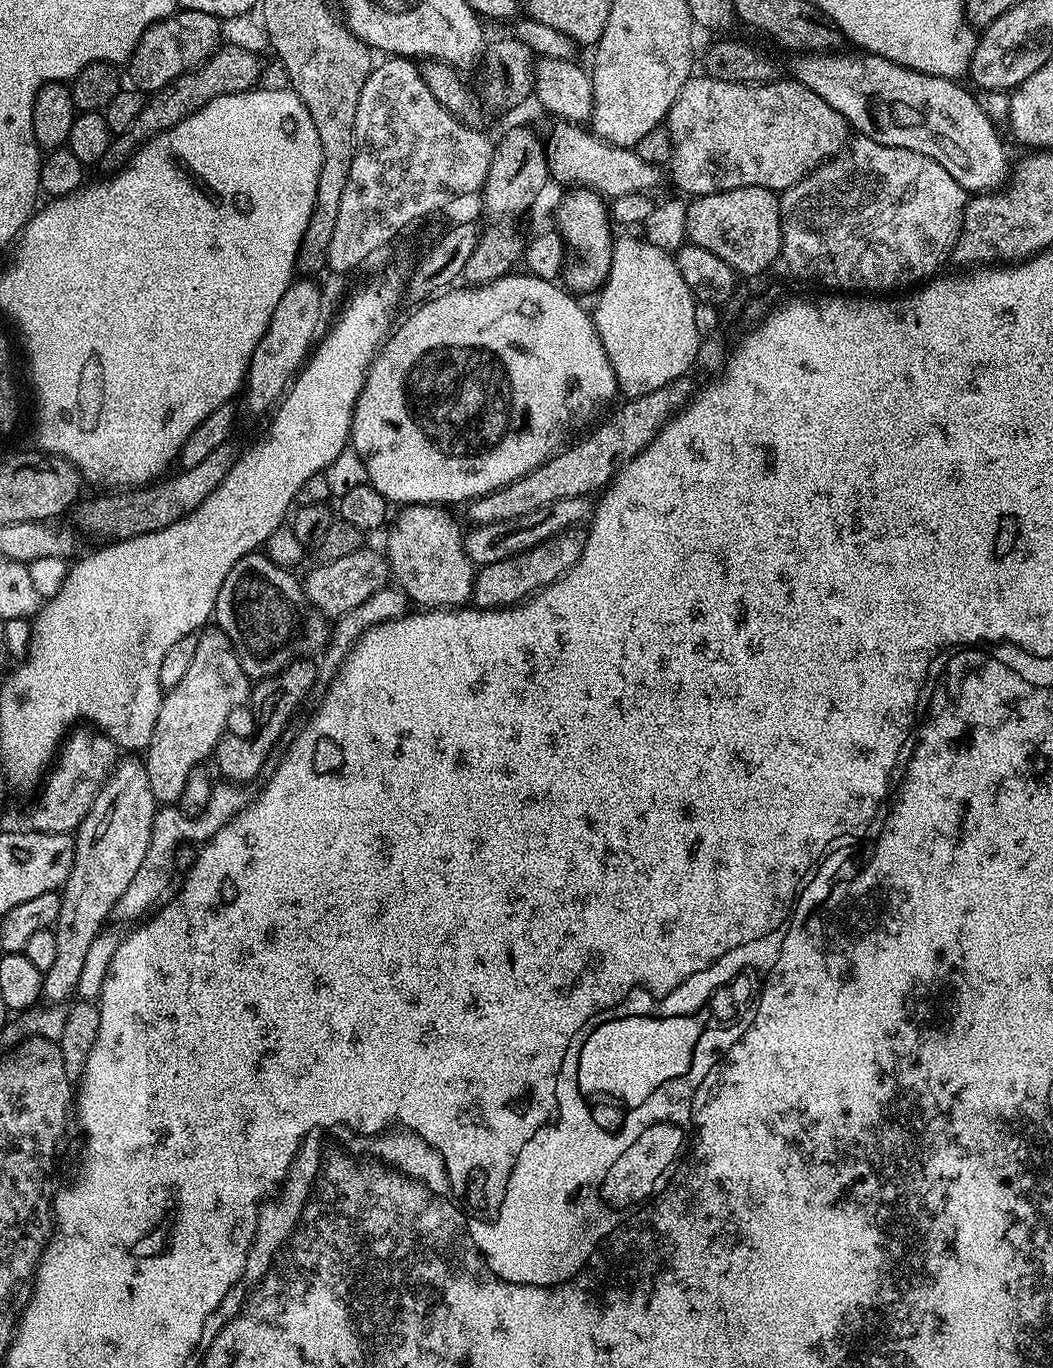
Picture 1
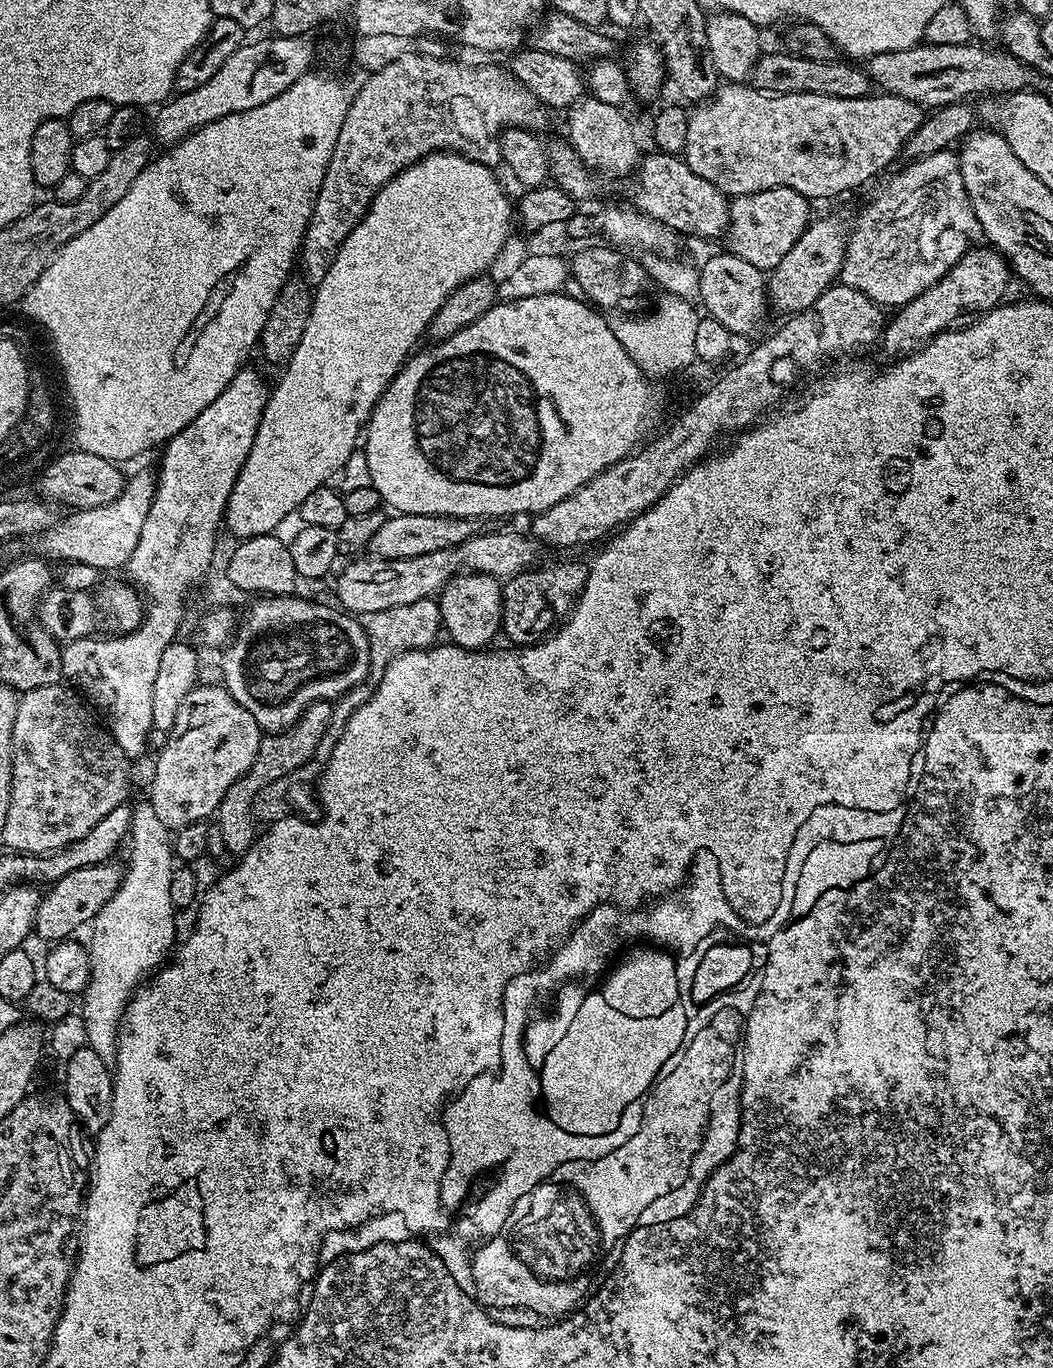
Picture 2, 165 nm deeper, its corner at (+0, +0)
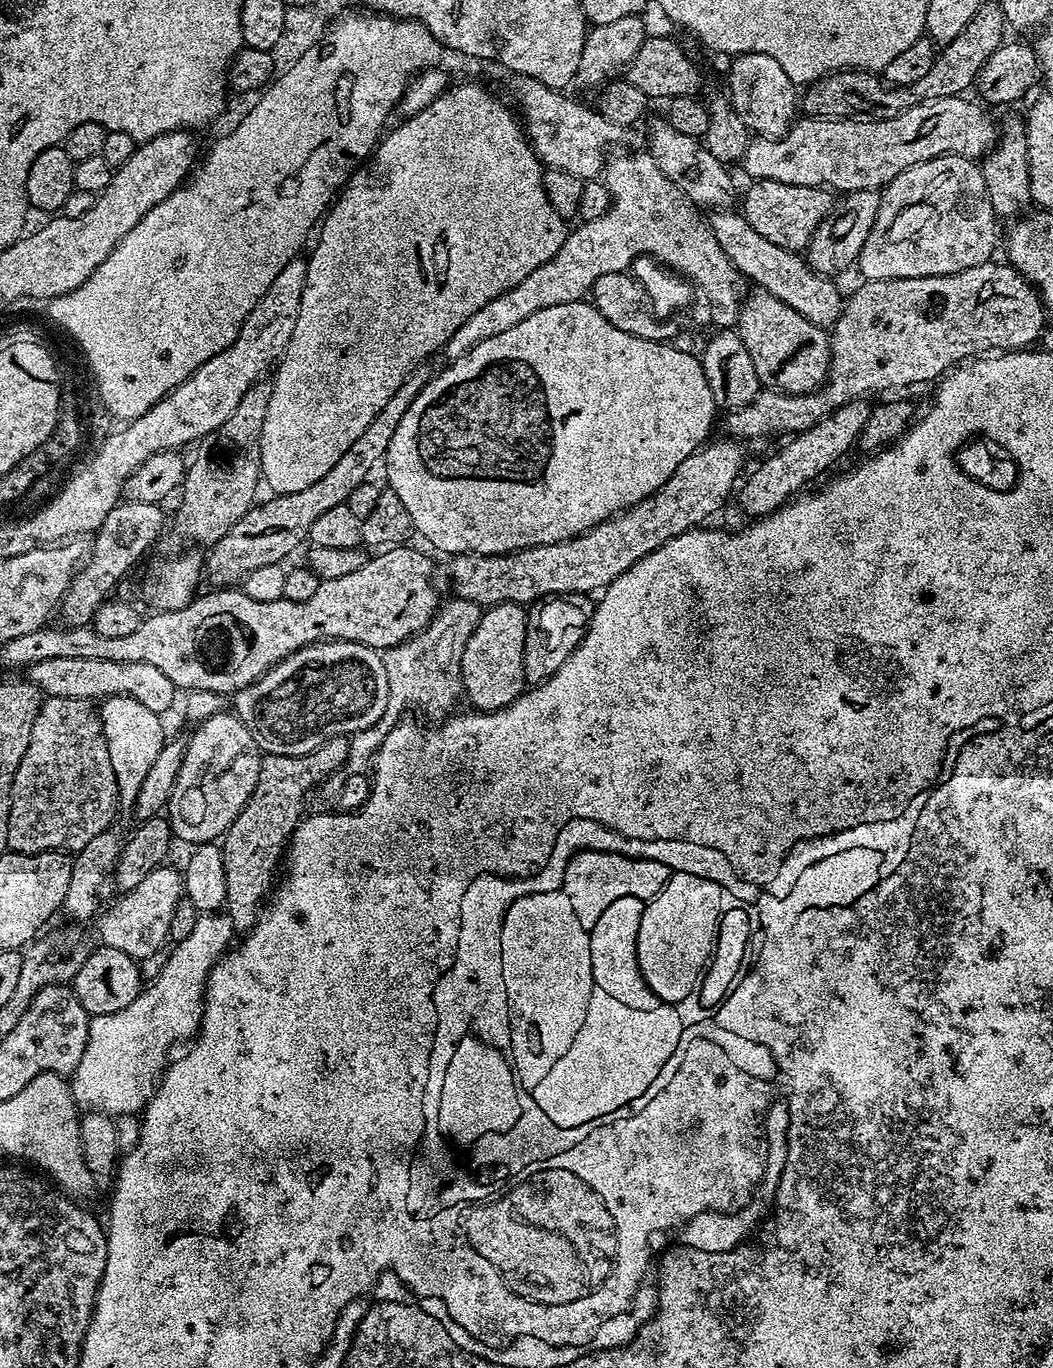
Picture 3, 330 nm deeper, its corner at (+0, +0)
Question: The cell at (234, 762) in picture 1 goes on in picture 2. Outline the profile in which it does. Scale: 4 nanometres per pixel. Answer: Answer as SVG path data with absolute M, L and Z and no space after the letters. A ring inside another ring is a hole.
M313 706L305 710L293 722L291 728L284 732L261 735L258 754L254 754L254 762L246 770L244 776L238 778L234 782L234 786L230 786L230 790L226 790L222 802L217 806L214 813L216 828L220 831L220 840L224 843L226 851L233 852L233 857L243 856L244 851L251 846L252 841L258 835L257 829L252 829L252 824L254 825L252 815L254 798L258 798L260 791L266 786L270 786L270 782L278 782L278 778L291 776L294 770L298 770L312 758L332 727L330 722L331 713L331 707Z

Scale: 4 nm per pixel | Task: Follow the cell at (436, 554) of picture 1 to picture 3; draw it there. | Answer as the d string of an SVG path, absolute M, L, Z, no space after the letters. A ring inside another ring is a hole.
M493 604L485 607L480 621L470 634L466 650L462 650L460 683L463 695L473 709L493 712L514 703L525 691L524 679L524 621L526 608L523 604Z

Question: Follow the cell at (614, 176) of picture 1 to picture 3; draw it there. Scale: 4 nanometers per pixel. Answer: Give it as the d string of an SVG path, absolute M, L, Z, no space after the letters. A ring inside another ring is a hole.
M736 210L713 211L710 227L714 238L718 240L718 246L722 246L722 254L730 258L745 281L752 283L753 280L756 283L753 285L759 291L774 294L774 298L786 302L786 306L798 310L798 314L810 322L821 326L835 324L840 316L842 295L829 277L809 267L807 259L800 252L791 252L782 246L774 246L774 242L766 242L766 238L762 238L762 234L758 234L748 219Z

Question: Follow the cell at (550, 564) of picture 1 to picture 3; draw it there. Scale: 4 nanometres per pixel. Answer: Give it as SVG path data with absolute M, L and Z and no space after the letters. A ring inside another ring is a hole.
M569 592L567 596L546 596L527 605L524 621L524 679L535 686L548 680L570 658L570 654L582 642L588 632L588 620L592 617L594 600L586 592Z

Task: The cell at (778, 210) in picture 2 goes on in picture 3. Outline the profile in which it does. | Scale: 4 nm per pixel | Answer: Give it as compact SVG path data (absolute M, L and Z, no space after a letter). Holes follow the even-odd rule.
M757 180L749 185L748 193L745 196L743 193L742 196L742 204L744 200L742 215L748 219L750 226L754 226L754 230L758 230L758 234L762 234L762 238L766 238L766 242L774 242L774 246L782 246L791 252L807 249L814 230L818 230L822 218L826 218L834 207L833 193L826 188L790 186L786 182L770 182L769 180Z

